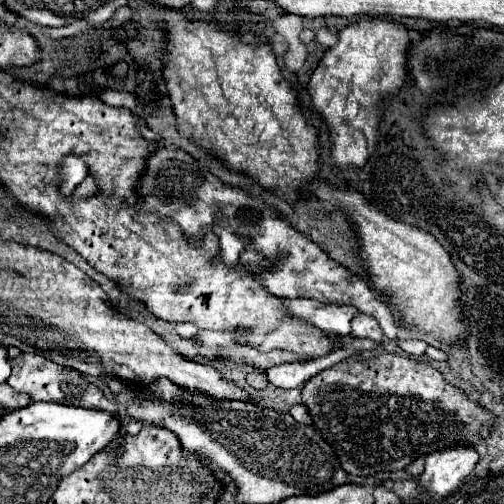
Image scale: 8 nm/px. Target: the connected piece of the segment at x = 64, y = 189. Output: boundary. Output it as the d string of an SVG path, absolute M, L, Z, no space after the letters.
M67 156L63 158L63 166L61 166L61 196L71 196L73 190L83 182L83 178L87 176L87 166L79 156Z

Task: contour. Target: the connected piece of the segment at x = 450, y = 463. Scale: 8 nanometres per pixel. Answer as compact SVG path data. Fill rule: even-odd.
M451 446L425 456L425 472L419 476L433 498L451 494L475 468L479 454L473 446Z

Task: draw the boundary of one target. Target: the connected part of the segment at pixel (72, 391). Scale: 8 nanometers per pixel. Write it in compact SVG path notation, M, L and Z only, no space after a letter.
M19 354L17 358L11 360L13 372L7 384L17 390L25 392L31 396L31 400L49 400L49 402L59 402L59 404L71 404L71 406L81 406L81 408L97 408L97 410L107 410L111 414L117 414L117 402L111 400L109 394L105 394L103 386L99 382L89 380L81 372L73 368L63 368L41 354Z

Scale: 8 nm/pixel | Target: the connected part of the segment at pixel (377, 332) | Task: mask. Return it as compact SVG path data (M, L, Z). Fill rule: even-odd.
M367 314L355 316L351 322L351 328L353 328L351 334L357 338L371 338L375 342L383 340L383 332L379 328L379 322L373 316L367 316Z

